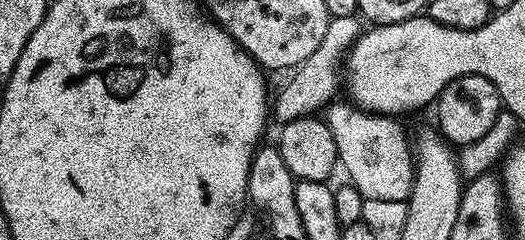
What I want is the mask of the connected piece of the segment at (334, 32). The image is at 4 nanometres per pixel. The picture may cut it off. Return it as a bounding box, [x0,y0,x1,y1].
[272,16,362,125]

